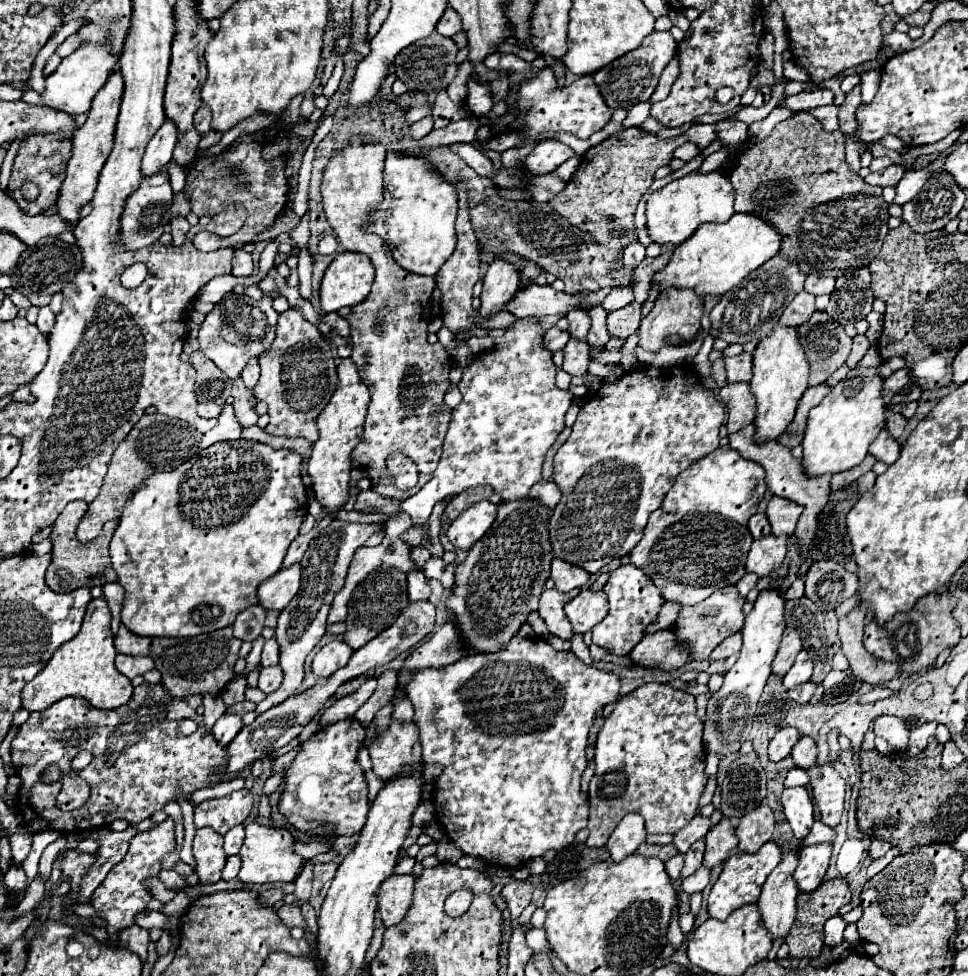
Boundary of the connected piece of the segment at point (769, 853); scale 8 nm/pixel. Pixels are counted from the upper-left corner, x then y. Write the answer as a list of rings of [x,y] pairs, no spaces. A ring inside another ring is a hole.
[[[775,841],[765,843],[757,853],[743,853],[743,851],[735,851],[723,865],[723,873],[719,875],[719,879],[715,881],[711,893],[709,893],[709,903],[707,903],[707,911],[709,917],[715,919],[725,919],[729,917],[731,911],[739,909],[741,905],[747,903],[757,903],[759,895],[761,895],[761,887],[765,883],[765,879],[769,877],[769,873],[779,865],[781,861],[781,849]]]

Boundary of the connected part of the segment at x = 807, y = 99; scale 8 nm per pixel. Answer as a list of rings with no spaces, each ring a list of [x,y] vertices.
[[[815,89],[815,91],[803,91],[799,95],[787,97],[783,101],[783,107],[795,109],[795,111],[809,111],[813,107],[831,105],[831,103],[833,103],[833,91],[829,91],[829,89]]]

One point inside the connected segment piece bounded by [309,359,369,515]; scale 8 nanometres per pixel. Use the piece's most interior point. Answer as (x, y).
(340, 426)

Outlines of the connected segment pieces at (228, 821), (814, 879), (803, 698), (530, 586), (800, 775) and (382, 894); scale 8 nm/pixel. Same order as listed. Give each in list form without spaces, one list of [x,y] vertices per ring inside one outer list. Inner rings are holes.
[[[249,789],[235,791],[221,799],[209,799],[195,807],[195,827],[211,827],[219,835],[225,835],[235,825],[241,825],[253,807],[253,795]]]
[[[831,843],[807,845],[799,849],[799,865],[793,873],[801,891],[813,891],[823,883],[831,859]]]
[[[809,681],[809,683],[803,683],[801,687],[795,687],[795,689],[791,689],[789,691],[789,695],[791,695],[791,699],[793,701],[797,701],[797,703],[809,703],[809,699],[813,697],[813,693],[815,693],[815,683],[813,681]]]
[[[529,497],[499,503],[493,527],[469,549],[467,559],[457,565],[455,585],[445,607],[461,631],[465,649],[469,647],[469,651],[477,653],[501,651],[527,623],[527,617],[537,611],[553,561],[549,541],[551,515],[549,507]]]
[[[791,769],[789,773],[787,773],[787,779],[785,779],[785,787],[807,787],[807,783],[809,783],[809,777],[807,777],[807,773],[803,771],[803,769]]]
[[[393,875],[379,889],[379,913],[385,927],[403,921],[413,903],[413,875]]]

